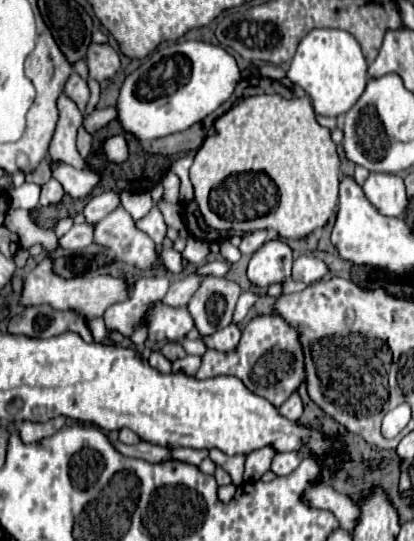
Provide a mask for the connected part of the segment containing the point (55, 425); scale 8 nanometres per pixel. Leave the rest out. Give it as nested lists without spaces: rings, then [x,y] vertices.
[[[64,416],[54,418],[50,422],[44,422],[44,424],[34,424],[34,422],[24,420],[24,422],[18,422],[16,428],[20,432],[22,442],[32,444],[32,442],[38,442],[38,440],[42,440],[46,436],[52,436],[54,432],[57,432],[64,426],[65,422],[66,418]]]

